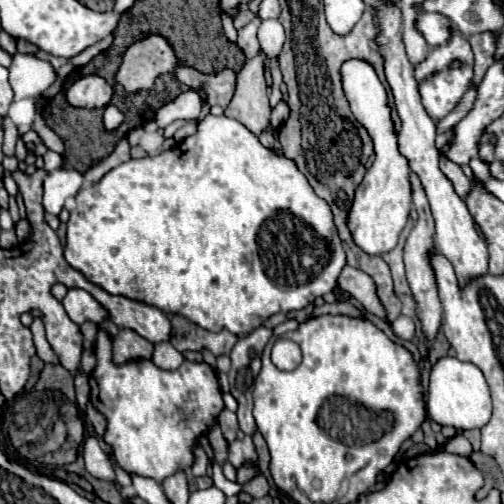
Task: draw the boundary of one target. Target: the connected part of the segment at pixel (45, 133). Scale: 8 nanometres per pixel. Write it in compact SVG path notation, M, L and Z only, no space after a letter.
M36 112L36 118L34 118L34 130L40 134L42 142L47 146L48 149L54 150L65 157L64 143L59 136L56 136L55 132L52 132L44 120L42 120L42 114Z

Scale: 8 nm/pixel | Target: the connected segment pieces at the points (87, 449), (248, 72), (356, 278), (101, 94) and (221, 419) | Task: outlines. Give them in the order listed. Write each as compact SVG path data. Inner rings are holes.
M88 434L84 444L82 444L82 458L84 458L84 464L86 464L86 470L94 476L94 478L100 478L100 480L108 480L112 482L118 490L120 490L120 484L116 482L116 474L114 474L114 468L110 466L110 460L106 458L106 452L102 450L100 442L96 436Z
M260 52L254 58L246 60L242 70L238 72L234 98L226 108L228 118L242 122L254 134L260 134L264 128L268 128L272 110L268 104L268 86L264 80L266 58L268 56Z
M346 266L342 270L340 278L338 278L338 286L344 292L348 292L350 296L354 296L366 308L366 312L386 320L386 310L382 308L382 304L378 300L376 284L374 284L374 280L366 272L362 272L358 268L352 268L352 266Z
M96 74L82 76L78 78L70 88L66 90L66 96L70 96L72 106L84 106L84 108L94 108L94 106L108 106L112 98L112 86Z
M224 410L220 416L218 416L218 424L222 428L222 434L228 442L234 442L236 440L236 434L238 434L238 420L236 420L236 414L230 412L230 410Z

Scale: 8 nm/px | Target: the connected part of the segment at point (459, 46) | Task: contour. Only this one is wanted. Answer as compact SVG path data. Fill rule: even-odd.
M452 32L452 38L444 46L438 46L436 50L432 50L428 54L428 58L414 68L416 80L420 82L422 104L424 104L424 108L426 108L426 112L428 112L430 118L442 120L450 110L454 110L454 106L458 104L458 100L462 98L462 94L470 86L472 66L474 66L474 54L470 50L468 40L462 38L458 32ZM454 60L460 60L462 66L460 68L452 68Z

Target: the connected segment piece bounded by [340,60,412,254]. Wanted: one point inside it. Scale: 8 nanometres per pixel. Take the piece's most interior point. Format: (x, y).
(381, 206)

